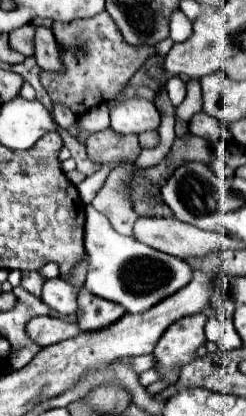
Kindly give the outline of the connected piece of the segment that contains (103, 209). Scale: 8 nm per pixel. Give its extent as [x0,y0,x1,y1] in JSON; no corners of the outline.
[92,165,139,236]

